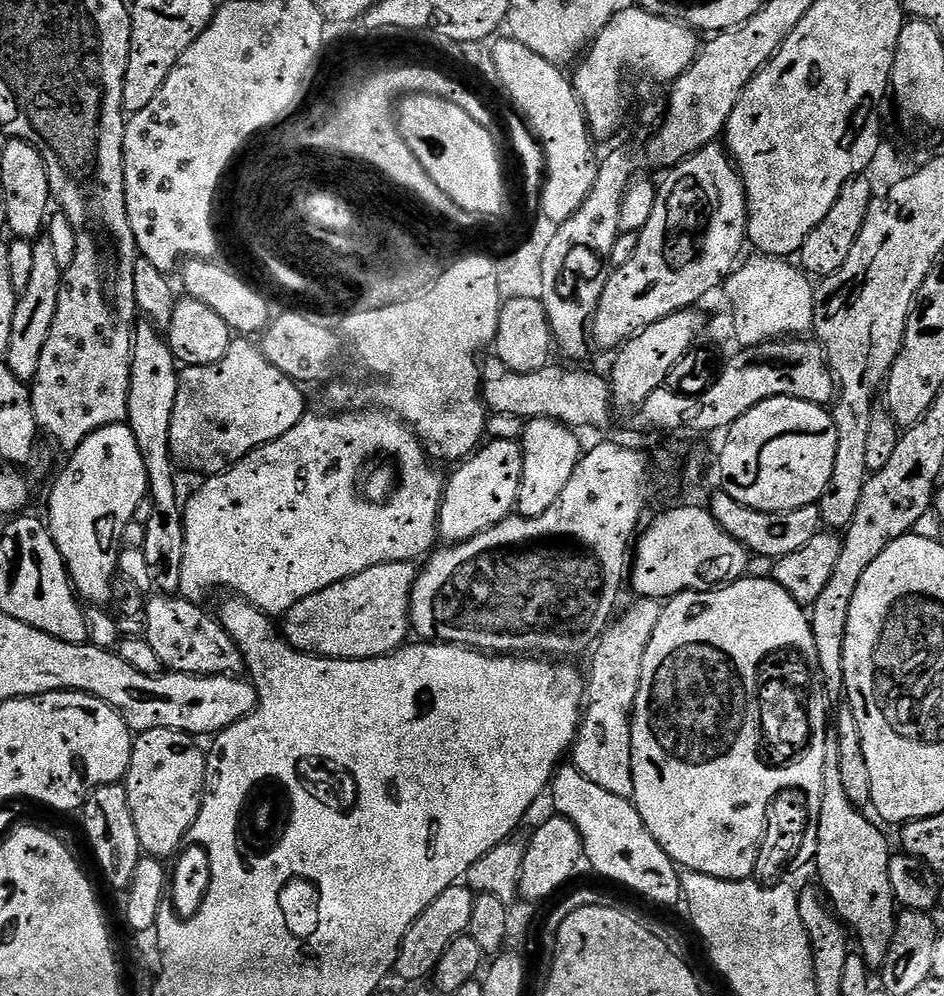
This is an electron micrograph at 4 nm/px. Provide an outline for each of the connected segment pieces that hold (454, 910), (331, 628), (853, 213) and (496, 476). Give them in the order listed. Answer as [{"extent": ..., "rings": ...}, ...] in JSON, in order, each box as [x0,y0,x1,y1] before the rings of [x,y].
[{"extent":[394,883,474,980],"rings":[[[463,883],[451,884],[445,892],[438,894],[426,910],[406,930],[396,952],[394,965],[395,975],[400,975],[404,980],[424,980],[436,971],[436,964],[440,955],[451,946],[459,936],[465,935],[470,926],[470,910],[474,893],[471,888]]]},{"extent":[282,562,417,660],"rings":[[[390,562],[382,566],[370,566],[370,570],[362,570],[362,574],[354,574],[334,586],[326,586],[326,590],[318,590],[318,594],[302,598],[302,602],[284,613],[282,635],[299,652],[329,660],[369,660],[389,656],[397,648],[403,648],[410,636],[408,607],[417,571],[415,563]]]},{"extent":[798,175,874,278],"rings":[[[867,175],[856,176],[842,186],[838,194],[838,202],[830,206],[830,214],[818,222],[818,226],[806,238],[798,253],[798,264],[809,277],[823,278],[833,276],[850,258],[850,250],[854,250],[854,242],[858,242],[858,234],[862,234],[862,226],[866,222],[866,214],[874,199],[872,184]]]},{"extent":[438,440,522,545],"rings":[[[516,440],[487,441],[489,444],[477,447],[471,456],[459,465],[444,486],[444,501],[440,504],[438,536],[449,545],[460,544],[474,538],[483,528],[501,524],[507,516],[513,515],[522,482],[522,450]]]}]

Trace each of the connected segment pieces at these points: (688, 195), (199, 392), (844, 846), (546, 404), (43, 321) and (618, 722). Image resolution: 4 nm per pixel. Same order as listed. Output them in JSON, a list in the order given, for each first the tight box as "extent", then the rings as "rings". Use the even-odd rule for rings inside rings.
[{"extent":[590,142,748,349],"rings":[[[713,142],[698,150],[687,160],[677,164],[656,190],[654,214],[640,232],[638,250],[626,266],[615,269],[602,290],[602,298],[592,315],[590,336],[600,348],[619,349],[626,340],[631,340],[646,326],[666,318],[672,312],[691,309],[703,296],[719,289],[724,281],[736,271],[741,263],[740,251],[746,248],[748,234],[748,195],[739,167],[734,163],[727,147]]]},{"extent":[170,338,306,478],"rings":[[[248,338],[233,339],[218,363],[188,366],[180,372],[178,398],[174,398],[174,418],[170,418],[170,450],[173,461],[181,469],[201,472],[204,478],[219,476],[255,448],[282,438],[286,430],[294,430],[294,426],[298,426],[300,419],[306,415],[305,389],[282,374],[282,370],[271,364],[259,347],[252,343]]]},{"extent":[814,732,898,970],"rings":[[[828,732],[824,740],[822,770],[822,806],[818,814],[818,842],[814,869],[820,875],[819,887],[824,889],[835,915],[845,929],[860,943],[859,955],[863,956],[869,970],[884,967],[890,942],[894,938],[898,905],[890,886],[890,862],[885,829],[879,823],[871,824],[861,809],[846,798],[842,790],[842,773],[838,767],[838,734]]]},{"extent":[482,359,612,428],"rings":[[[485,359],[482,364],[482,399],[493,413],[514,414],[519,420],[558,420],[580,428],[604,428],[612,420],[612,385],[596,372],[583,372],[580,366],[549,362],[542,370],[518,374],[501,360]]]},{"extent":[6,234,62,381],"rings":[[[47,234],[41,235],[32,245],[34,263],[30,282],[24,291],[18,294],[14,322],[10,322],[10,346],[6,353],[8,368],[20,380],[35,381],[38,374],[38,361],[42,358],[42,349],[46,347],[46,338],[50,338],[50,326],[54,326],[54,314],[58,314],[58,294],[62,269],[54,254],[54,246]]]},{"extent":[570,599,662,797],"rings":[[[633,599],[633,604],[624,613],[617,615],[604,629],[600,639],[591,649],[592,665],[586,668],[586,707],[580,718],[580,731],[576,733],[576,742],[570,752],[571,763],[590,782],[598,782],[602,790],[610,794],[631,797],[634,790],[634,774],[632,773],[632,711],[636,708],[638,686],[642,682],[642,658],[646,658],[646,646],[650,646],[650,638],[654,638],[654,626],[658,626],[658,618],[662,611],[661,601]]]}]

